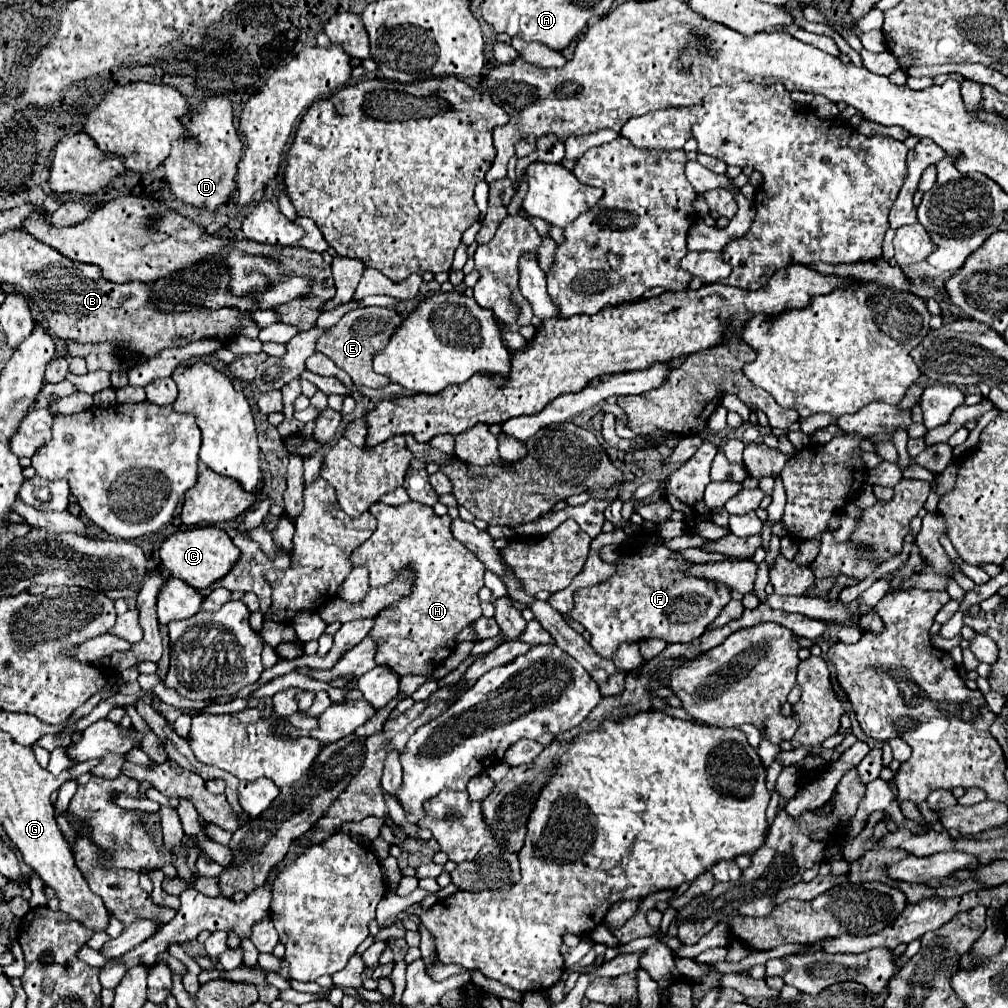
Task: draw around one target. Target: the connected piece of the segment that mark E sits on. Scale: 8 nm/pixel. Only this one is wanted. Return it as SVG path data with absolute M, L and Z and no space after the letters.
M366 306L366 308L356 308L350 310L342 316L342 320L328 328L322 338L318 338L316 342L316 352L322 352L326 356L330 356L330 360L346 370L350 374L350 378L354 380L354 384L362 384L368 388L380 388L388 384L388 378L382 378L380 374L376 374L372 370L372 360L376 350L384 350L386 342L390 342L394 330L402 324L402 316L392 310L392 308L378 308L378 306Z

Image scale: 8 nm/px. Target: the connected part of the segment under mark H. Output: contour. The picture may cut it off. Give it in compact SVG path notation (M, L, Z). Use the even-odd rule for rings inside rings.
M376 502L370 506L370 514L376 518L374 534L354 550L350 556L352 566L366 566L370 574L370 586L384 586L398 578L402 570L410 570L414 574L414 584L406 598L400 598L394 606L388 606L374 618L374 628L368 632L370 638L376 642L376 664L390 666L398 676L420 674L430 678L434 670L454 652L456 636L462 628L472 624L482 616L478 590L484 586L484 566L482 562L452 536L450 530L450 516L438 516L430 506L420 502L406 502L402 506L388 506Z

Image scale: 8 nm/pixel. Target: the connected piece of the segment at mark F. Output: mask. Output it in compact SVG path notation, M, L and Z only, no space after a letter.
M638 534L632 548L620 558L624 564L612 578L574 592L576 606L570 616L590 632L592 648L604 658L612 658L614 650L624 642L634 644L648 638L662 638L668 644L692 642L730 602L730 590L724 584L682 576L680 564L684 560L678 552L656 544L658 540L658 534Z

